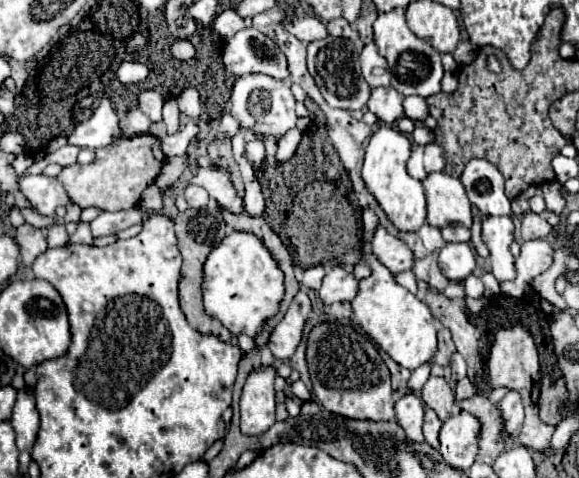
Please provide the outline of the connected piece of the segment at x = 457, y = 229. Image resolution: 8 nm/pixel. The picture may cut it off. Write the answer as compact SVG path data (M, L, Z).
M445 226L441 228L441 234L445 242L469 242L471 238L469 228L463 228L463 226Z

